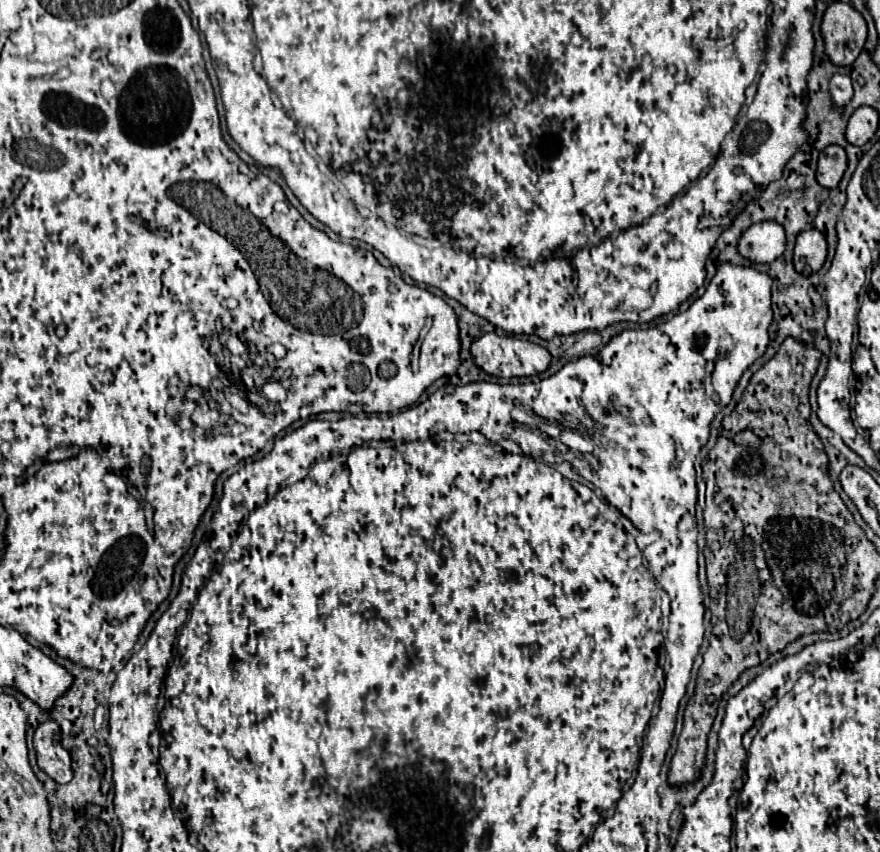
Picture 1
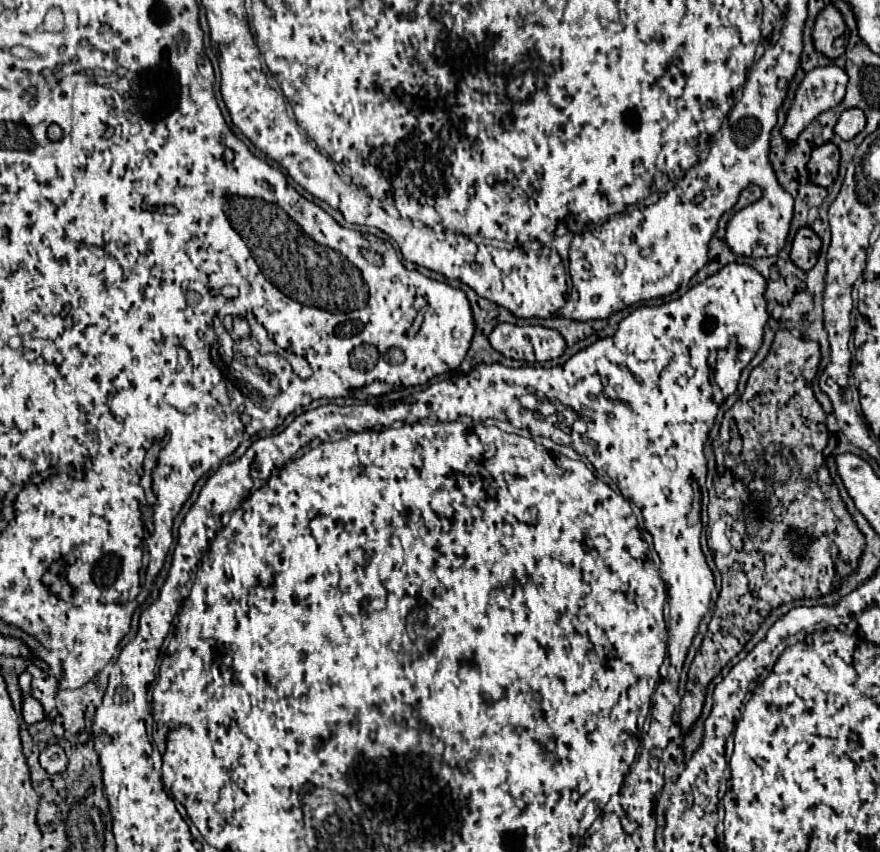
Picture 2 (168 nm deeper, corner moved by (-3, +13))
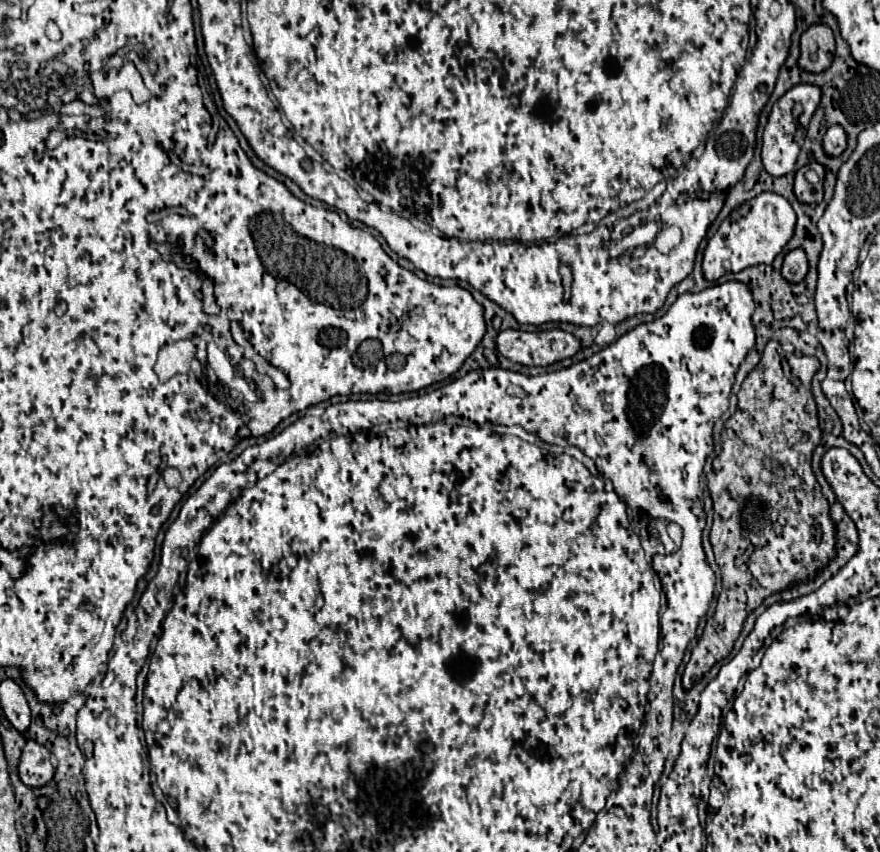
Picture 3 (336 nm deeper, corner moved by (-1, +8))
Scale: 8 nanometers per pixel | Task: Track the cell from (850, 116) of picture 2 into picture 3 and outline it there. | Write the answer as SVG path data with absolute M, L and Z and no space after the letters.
M833 125L827 129L823 137L823 151L829 157L839 157L847 147L847 135L841 125Z

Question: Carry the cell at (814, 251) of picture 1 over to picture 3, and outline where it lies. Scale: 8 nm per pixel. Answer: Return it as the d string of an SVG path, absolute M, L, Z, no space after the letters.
M793 249L785 255L783 265L781 265L781 275L789 281L789 283L799 283L803 281L803 277L807 275L807 257L803 249Z

